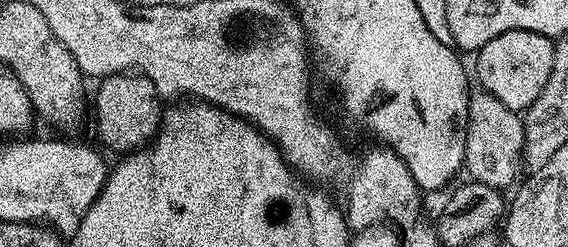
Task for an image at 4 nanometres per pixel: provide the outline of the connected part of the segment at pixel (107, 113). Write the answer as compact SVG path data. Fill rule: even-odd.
M121 74L105 76L99 81L100 89L96 92L96 132L100 140L112 152L131 154L147 145L160 131L162 123L161 97L157 96L150 80L139 74Z

